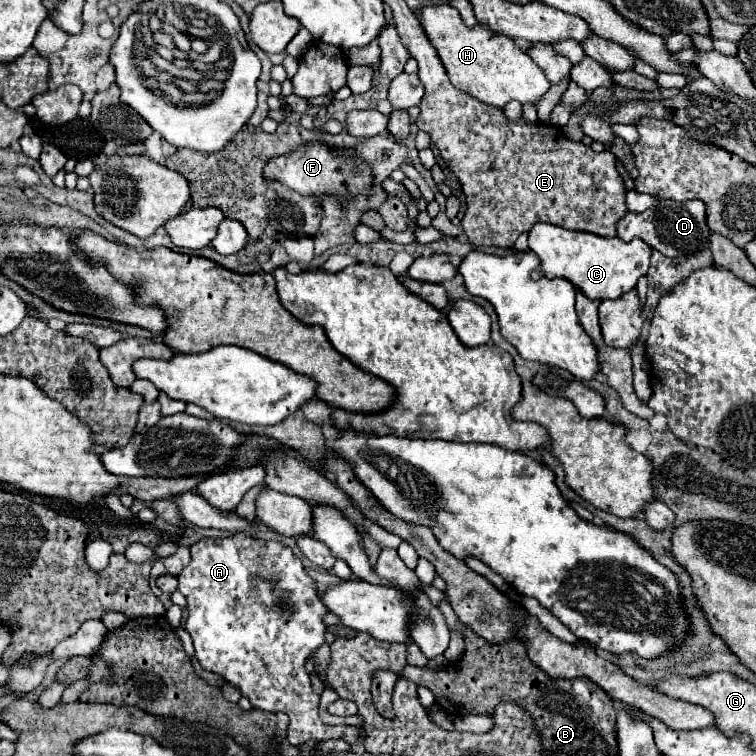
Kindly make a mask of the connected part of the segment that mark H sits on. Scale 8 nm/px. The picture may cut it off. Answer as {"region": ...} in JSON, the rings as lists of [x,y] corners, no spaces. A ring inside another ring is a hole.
{"region":[[[450,4],[424,6],[416,12],[416,18],[420,20],[430,44],[436,48],[450,82],[458,90],[476,96],[490,106],[504,108],[510,100],[536,104],[550,88],[544,72],[514,40],[504,34],[492,32],[490,28],[466,28],[456,8],[452,8]]]}

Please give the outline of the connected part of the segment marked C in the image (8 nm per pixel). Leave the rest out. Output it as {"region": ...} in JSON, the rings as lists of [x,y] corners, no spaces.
{"region":[[[540,222],[528,232],[528,246],[540,258],[540,272],[546,278],[566,278],[590,300],[620,298],[624,292],[636,288],[638,278],[644,276],[650,266],[650,246],[640,238],[624,242],[618,236],[604,238]]]}

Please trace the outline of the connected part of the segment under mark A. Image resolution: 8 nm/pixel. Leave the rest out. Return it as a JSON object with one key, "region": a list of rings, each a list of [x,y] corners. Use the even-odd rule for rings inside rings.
{"region":[[[234,534],[234,536],[228,536],[228,538],[202,538],[202,540],[198,540],[196,544],[190,546],[190,552],[192,552],[192,562],[180,572],[180,576],[178,576],[178,590],[180,590],[180,592],[186,596],[186,600],[188,600],[188,620],[186,620],[186,626],[184,626],[184,628],[190,632],[190,636],[192,636],[192,640],[194,640],[196,660],[200,662],[200,666],[202,666],[204,670],[208,670],[208,672],[216,672],[216,674],[220,674],[222,678],[226,678],[232,686],[236,686],[236,688],[242,692],[244,698],[250,700],[250,704],[252,704],[254,708],[264,710],[264,712],[284,712],[284,714],[288,714],[290,724],[288,724],[286,734],[288,734],[288,742],[290,742],[292,746],[302,746],[302,744],[308,742],[308,740],[320,740],[320,742],[322,742],[322,740],[332,740],[332,738],[342,738],[342,740],[350,742],[352,746],[360,744],[360,734],[358,734],[358,728],[356,728],[356,726],[328,726],[328,724],[324,724],[324,722],[320,720],[320,716],[318,716],[318,700],[320,700],[320,698],[312,692],[310,676],[308,676],[304,664],[306,664],[308,654],[324,644],[326,626],[324,626],[322,618],[324,618],[324,614],[328,614],[328,612],[326,612],[326,608],[322,606],[322,602],[320,602],[320,598],[318,598],[318,590],[316,590],[314,580],[304,572],[304,566],[302,566],[302,562],[300,562],[300,558],[296,558],[294,552],[292,552],[288,546],[280,544],[280,542],[272,542],[272,540],[270,540],[270,542],[266,542],[266,548],[262,548],[262,540],[254,540],[252,536],[244,536],[244,534]]]}

